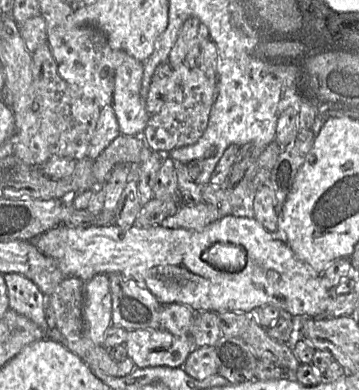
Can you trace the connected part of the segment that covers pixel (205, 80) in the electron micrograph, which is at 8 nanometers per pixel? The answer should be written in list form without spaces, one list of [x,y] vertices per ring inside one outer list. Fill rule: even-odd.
[[[185,62],[173,67],[173,72],[167,86],[162,86],[158,97],[158,112],[147,110],[147,125],[141,134],[146,145],[153,151],[167,154],[175,148],[194,144],[204,133],[209,115],[216,98],[216,81],[208,77],[200,68],[189,67]]]

